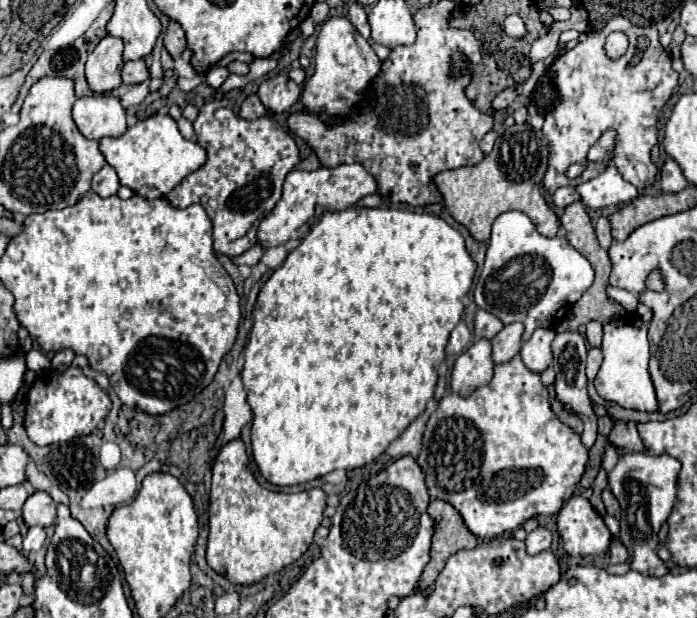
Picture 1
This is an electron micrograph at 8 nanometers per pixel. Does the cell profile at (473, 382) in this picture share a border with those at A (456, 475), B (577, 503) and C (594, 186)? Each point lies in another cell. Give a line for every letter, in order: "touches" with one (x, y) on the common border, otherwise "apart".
A: touches (476, 388)
B: apart
C: apart

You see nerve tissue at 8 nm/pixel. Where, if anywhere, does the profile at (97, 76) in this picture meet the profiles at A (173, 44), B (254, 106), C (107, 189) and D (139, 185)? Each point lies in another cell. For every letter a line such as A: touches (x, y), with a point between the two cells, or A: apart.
A: apart
B: apart
C: apart
D: apart

